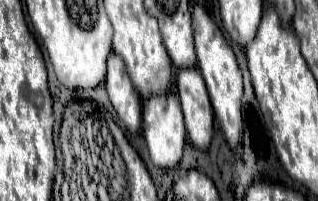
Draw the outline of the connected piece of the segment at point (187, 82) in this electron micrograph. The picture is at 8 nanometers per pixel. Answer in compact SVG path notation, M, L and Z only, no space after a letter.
M198 67L180 69L176 77L176 87L184 111L188 137L194 147L206 151L214 133L214 111Z

